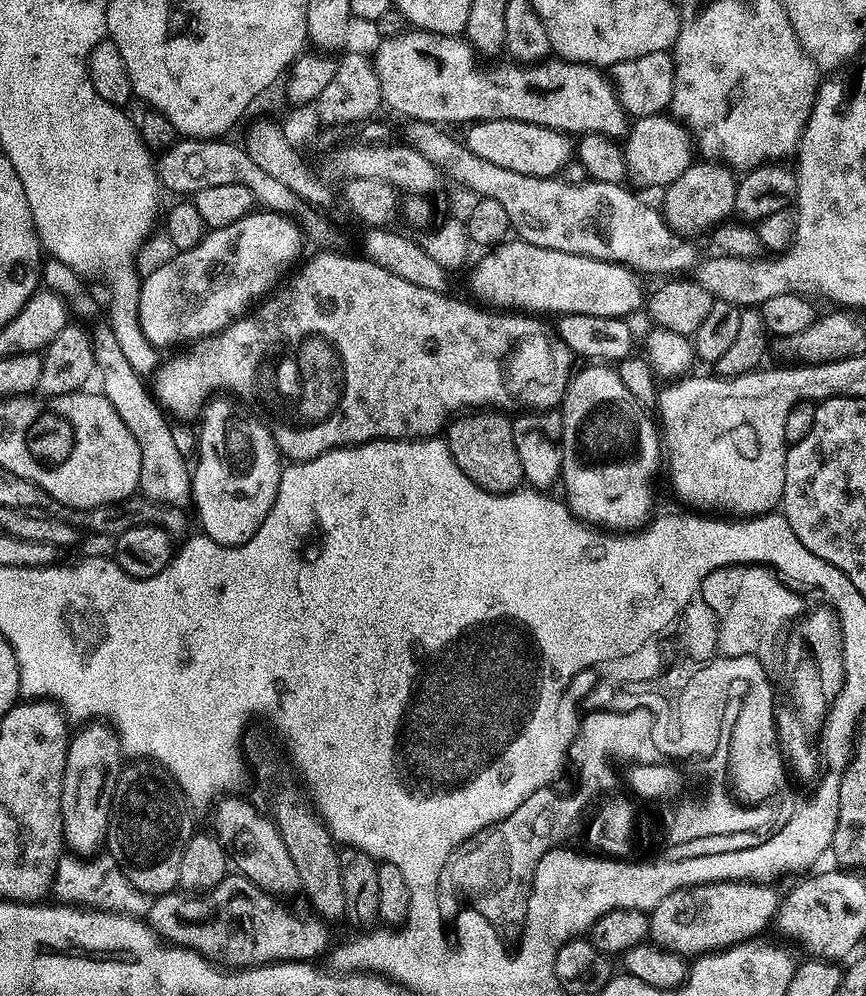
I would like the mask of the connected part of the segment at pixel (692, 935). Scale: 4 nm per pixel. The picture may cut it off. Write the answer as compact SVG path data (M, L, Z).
M719 880L717 884L695 884L674 890L653 908L648 921L651 943L685 958L720 952L743 940L754 940L768 923L777 919L782 896L768 882Z

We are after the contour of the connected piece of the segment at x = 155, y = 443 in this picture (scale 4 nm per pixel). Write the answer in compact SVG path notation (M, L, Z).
M104 326L100 337L98 334L94 341L94 358L102 395L110 402L110 406L114 406L114 410L118 410L118 418L126 422L126 430L134 434L138 450L142 450L139 491L154 502L187 505L192 495L190 464L184 461L184 456L180 453L175 438L172 437L172 428L168 425L169 417L165 409L158 403L149 385L148 388L144 385L145 377L136 372L134 366L130 366L126 354L122 354L122 346L118 346L118 338L114 338L111 326Z

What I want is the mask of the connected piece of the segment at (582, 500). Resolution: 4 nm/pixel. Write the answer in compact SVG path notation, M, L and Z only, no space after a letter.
M592 362L584 367L588 368L573 371L562 401L560 471L562 484L564 482L563 495L568 509L585 524L628 534L643 528L653 515L648 479L662 468L662 436L653 417L634 402L633 389L628 389L627 382L612 369L615 367L604 362Z

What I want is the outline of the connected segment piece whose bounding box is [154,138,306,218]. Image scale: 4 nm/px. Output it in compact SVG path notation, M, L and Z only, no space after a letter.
M228 138L211 140L177 139L173 148L168 148L155 157L156 179L165 193L173 192L176 198L192 198L202 190L211 190L214 186L246 186L253 201L261 209L281 212L284 216L300 218L306 207L302 200L289 187L270 178L261 167L256 166L250 154L238 143L231 144Z

